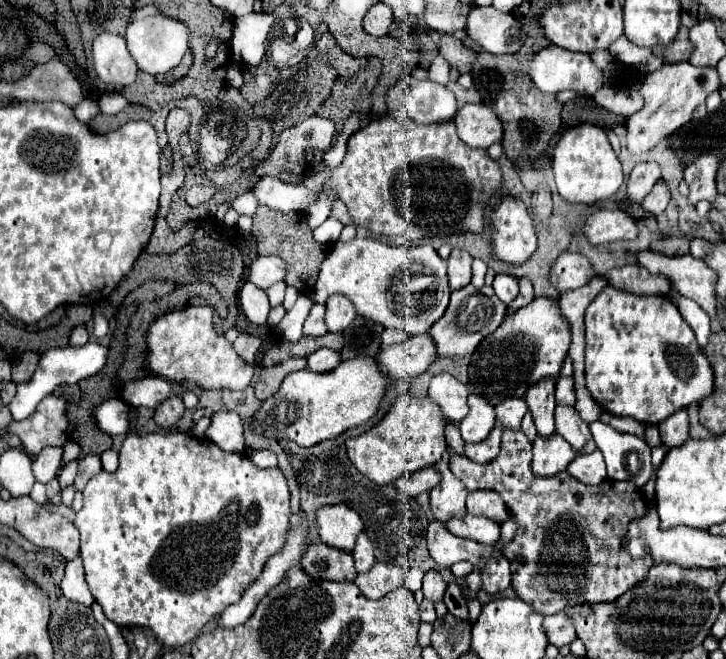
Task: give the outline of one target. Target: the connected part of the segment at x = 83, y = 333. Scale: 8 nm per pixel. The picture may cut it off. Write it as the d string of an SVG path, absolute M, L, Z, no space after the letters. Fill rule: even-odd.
M79 324L71 330L71 346L83 346L87 340L89 340L89 334L83 324Z

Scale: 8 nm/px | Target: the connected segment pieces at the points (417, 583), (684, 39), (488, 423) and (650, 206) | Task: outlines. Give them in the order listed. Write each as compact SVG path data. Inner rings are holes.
M407 568L405 572L405 588L409 592L417 592L421 590L421 580L423 580L423 570L421 568Z
M681 26L679 32L677 32L677 36L675 36L675 40L673 40L669 46L661 48L657 54L667 56L667 58L669 58L667 64L679 64L679 62L685 62L685 58L691 54L689 30L687 30L685 26Z
M469 396L469 414L459 422L459 430L465 442L481 442L489 436L497 422L495 406L481 396Z
M659 180L659 182L653 186L653 190L643 198L641 206L643 206L647 212L651 212L651 214L659 216L659 214L667 208L669 200L671 200L669 184L667 184L665 180Z

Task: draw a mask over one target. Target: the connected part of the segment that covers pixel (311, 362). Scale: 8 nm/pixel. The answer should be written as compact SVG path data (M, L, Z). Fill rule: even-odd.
M319 348L317 352L313 352L313 354L307 358L307 366L309 366L313 372L329 372L329 370L337 368L339 362L341 362L339 352L331 350L331 348Z

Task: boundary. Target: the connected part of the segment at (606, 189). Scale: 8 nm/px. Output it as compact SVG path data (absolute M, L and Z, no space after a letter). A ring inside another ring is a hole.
M579 124L575 128L565 130L553 150L553 172L559 194L569 202L593 204L613 196L623 184L621 162L613 152L605 130L595 124Z

